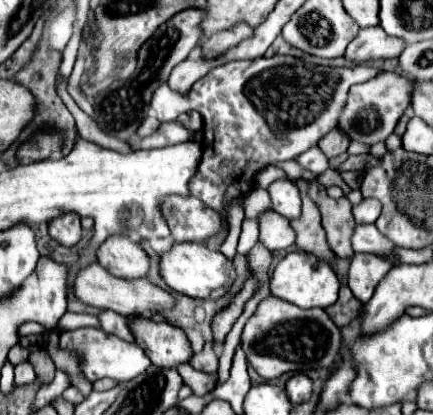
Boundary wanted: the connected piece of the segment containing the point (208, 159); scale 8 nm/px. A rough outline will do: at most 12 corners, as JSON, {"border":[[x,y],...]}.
{"border":[[291,55],[229,61],[157,119],[199,111],[193,197],[221,213],[255,173],[337,125],[379,71]]}

